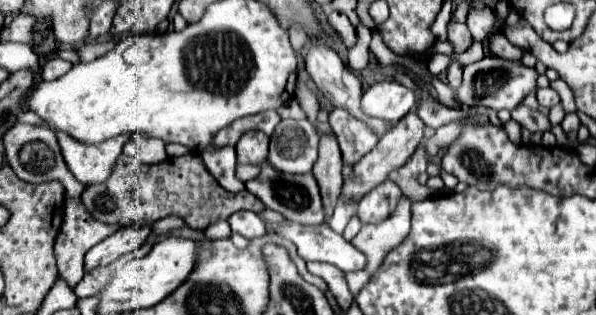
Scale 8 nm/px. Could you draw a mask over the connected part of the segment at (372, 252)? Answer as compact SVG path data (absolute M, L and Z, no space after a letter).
M402 196L396 210L382 224L364 224L358 236L352 240L352 244L368 258L366 270L346 274L352 294L356 294L370 280L374 270L382 264L384 256L408 236L412 216L410 206L412 200L408 196Z

